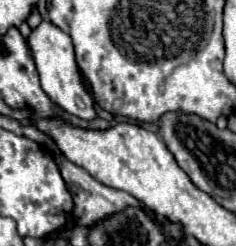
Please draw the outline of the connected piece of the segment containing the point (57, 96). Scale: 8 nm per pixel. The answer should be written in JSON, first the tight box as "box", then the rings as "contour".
{"box":[28,20,96,120],"contour":[[[42,20],[36,28],[32,28],[32,32],[28,36],[28,44],[30,44],[32,56],[36,62],[36,70],[40,74],[42,90],[52,98],[52,102],[72,116],[86,118],[86,120],[96,118],[92,98],[82,88],[82,82],[80,82],[80,74],[78,74],[78,66],[76,66],[76,58],[74,58],[74,46],[72,46],[70,36],[66,32],[62,32],[58,26],[54,26],[50,20]]]}

